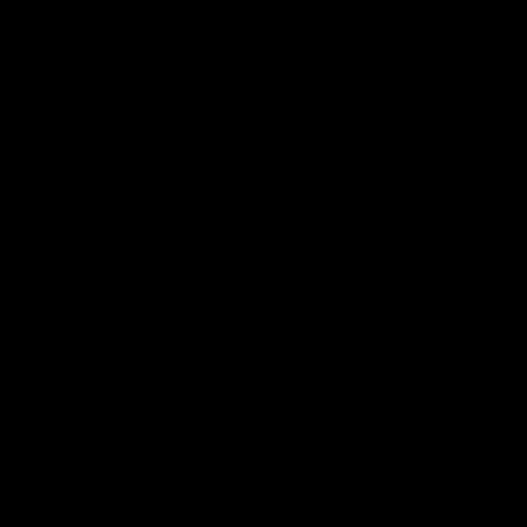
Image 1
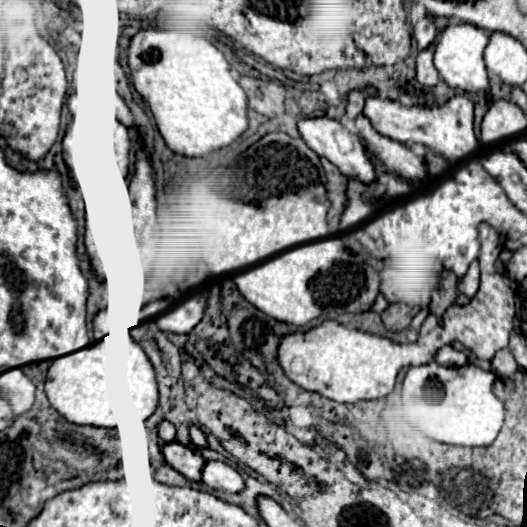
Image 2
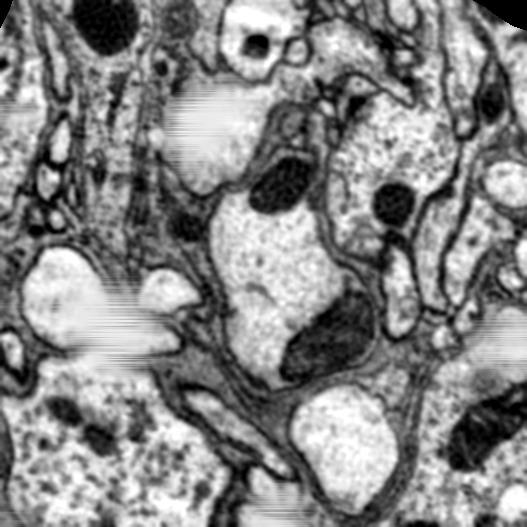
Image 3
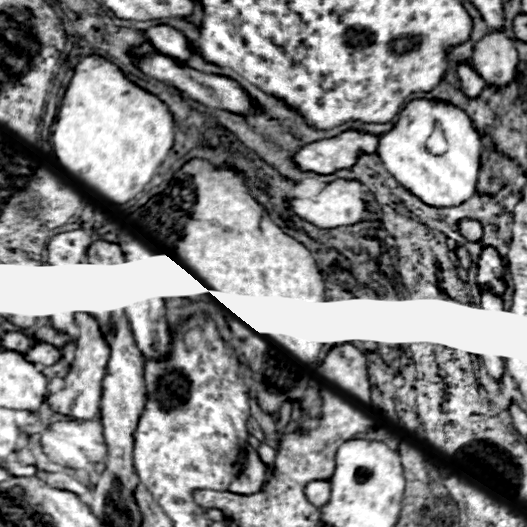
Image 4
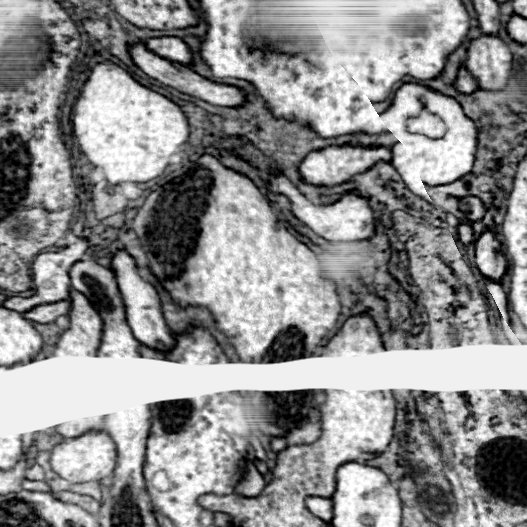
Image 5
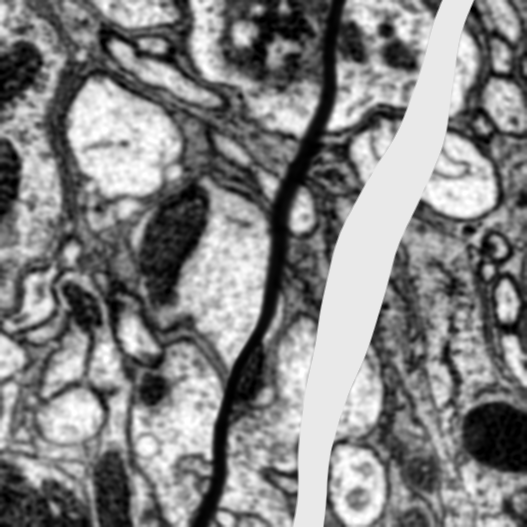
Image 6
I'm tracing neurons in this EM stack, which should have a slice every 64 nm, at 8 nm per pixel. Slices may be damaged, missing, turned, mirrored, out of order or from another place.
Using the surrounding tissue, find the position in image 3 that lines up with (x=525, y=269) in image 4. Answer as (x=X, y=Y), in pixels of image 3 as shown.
(x=18, y=155)

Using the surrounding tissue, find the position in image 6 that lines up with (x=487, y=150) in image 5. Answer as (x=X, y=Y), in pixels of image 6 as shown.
(x=510, y=186)

